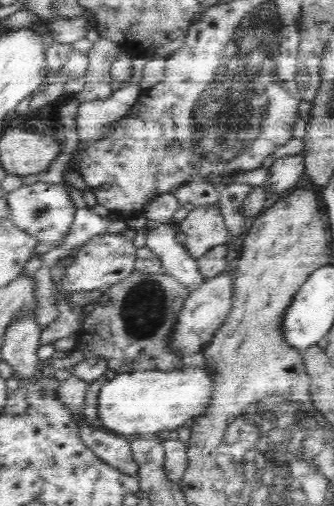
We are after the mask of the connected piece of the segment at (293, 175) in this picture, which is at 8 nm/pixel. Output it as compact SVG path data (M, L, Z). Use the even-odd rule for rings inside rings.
M294 154L271 160L269 163L268 185L270 196L286 193L297 185L304 176L304 155Z

